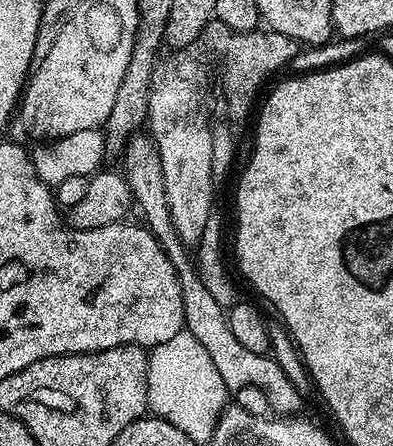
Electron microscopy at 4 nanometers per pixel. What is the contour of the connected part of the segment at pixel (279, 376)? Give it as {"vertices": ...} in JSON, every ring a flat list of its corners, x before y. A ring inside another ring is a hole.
{"vertices":[[156,146,151,149,151,156,155,156,157,166,149,168,147,158,137,162,135,166,123,164,123,175,130,186,130,193,134,203,137,204,145,218,144,225,149,229,154,237,159,241,160,246,167,254,167,258,173,263,173,268,177,272,177,281,181,287,181,297,183,298,183,314,185,315,184,327,207,350,211,357,211,362,215,362,215,370,219,370,219,378,223,378,226,388,230,393,237,394,244,388,254,388,263,399,269,403,270,413,276,414,281,418,293,418,298,415,301,408,301,392,293,385,291,377,285,373,285,368,279,361,273,360,272,355,260,356,253,353,252,350,246,350,238,340,235,334,231,334,229,317,226,309,221,307,219,302,211,294,209,285,201,280,200,273,189,261,187,248,181,243,179,237,172,226,169,208,167,206,166,190,163,183,163,166,160,150],[141,172,141,176,139,176],[147,174,147,176,143,176]]}

